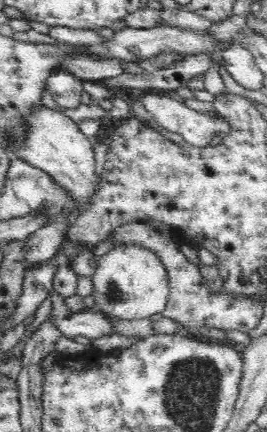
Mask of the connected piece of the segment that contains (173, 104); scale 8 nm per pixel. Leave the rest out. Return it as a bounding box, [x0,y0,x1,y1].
[138,92,229,147]

